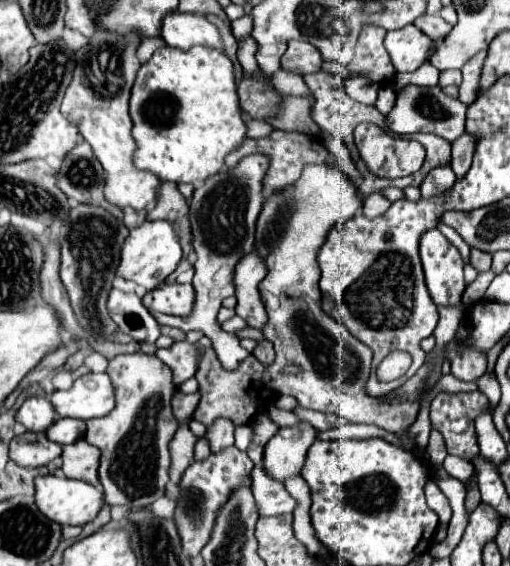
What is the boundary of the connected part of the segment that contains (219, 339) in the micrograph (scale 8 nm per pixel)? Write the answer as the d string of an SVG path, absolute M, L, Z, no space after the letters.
M250 154L244 156L232 170L222 168L220 172L206 178L192 196L190 206L190 220L192 220L192 234L194 234L194 250L196 250L196 304L190 316L164 316L156 314L158 324L168 324L180 328L184 332L200 330L212 340L212 348L224 366L224 370L234 370L238 364L248 356L248 352L240 346L238 338L230 336L228 332L218 326L218 310L222 300L234 296L234 266L242 256L254 250L254 224L260 214L264 196L262 196L262 178L270 166L270 158L266 154Z

